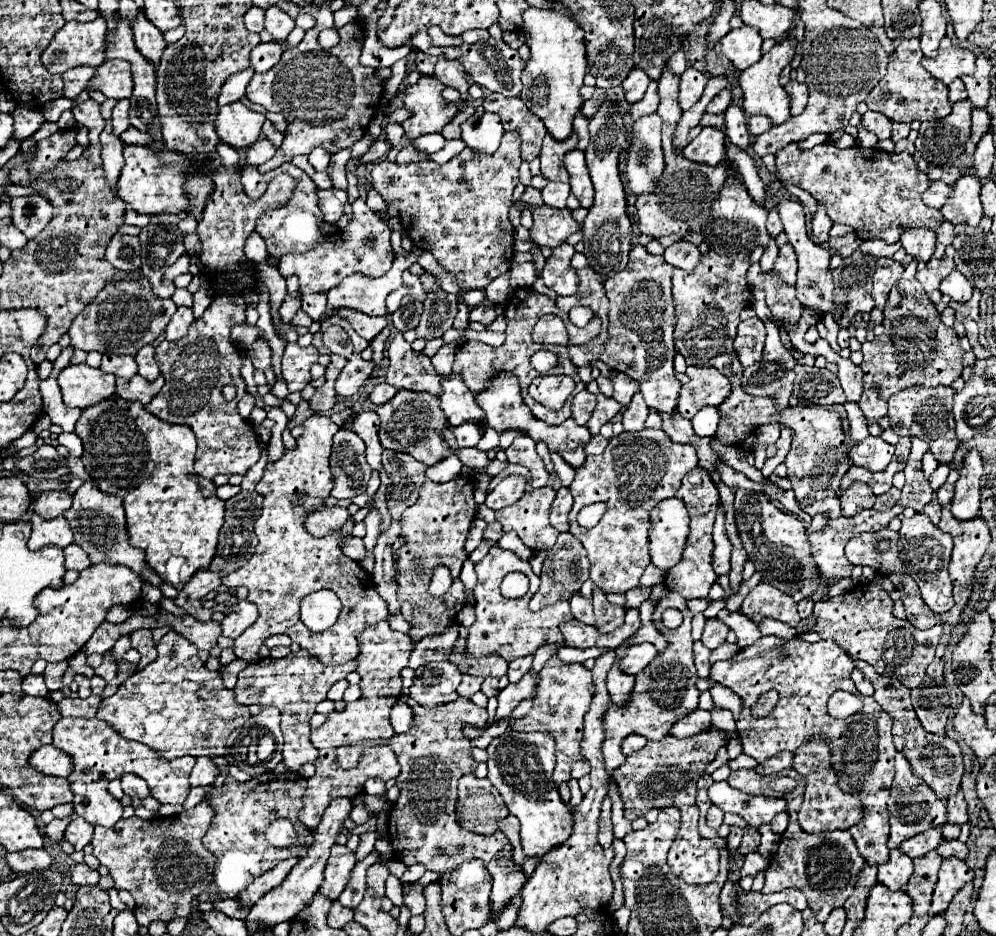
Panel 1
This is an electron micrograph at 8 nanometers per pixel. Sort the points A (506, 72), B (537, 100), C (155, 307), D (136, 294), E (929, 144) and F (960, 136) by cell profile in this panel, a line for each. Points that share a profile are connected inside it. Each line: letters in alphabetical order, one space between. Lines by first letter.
A
B
C D
E F

